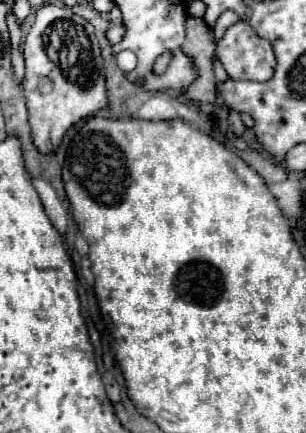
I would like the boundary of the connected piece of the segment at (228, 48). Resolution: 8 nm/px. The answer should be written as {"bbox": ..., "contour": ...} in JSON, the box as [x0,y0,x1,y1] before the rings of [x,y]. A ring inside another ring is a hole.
{"bbox":[217,21,275,81],"contour":[[[245,21],[227,29],[219,41],[217,55],[231,79],[267,81],[273,75],[275,55],[271,43],[257,37]]]}

